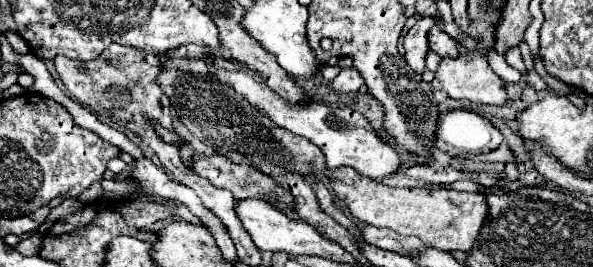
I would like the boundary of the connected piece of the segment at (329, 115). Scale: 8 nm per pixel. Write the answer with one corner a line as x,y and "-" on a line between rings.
206,52
202,56
202,60
206,60
212,76
216,76
218,80
222,80
222,84
228,84
234,92
238,92
240,96
244,96
252,106
256,106
256,110
264,112
276,126
286,128
298,136
308,138
310,142
314,142
326,156
326,166
328,168
340,168
340,166
350,166
354,168
358,174
368,176
368,178
384,178
390,176
398,170
400,166
400,158
396,154
394,148
390,148
388,144
384,144
372,130
370,122
360,114
354,112
350,108
332,108
326,104
318,104
318,102
304,102
304,104
290,104
284,98
280,98
276,92
272,92
264,80
260,80
260,74
254,72
248,66
238,66
236,70
228,70
224,72
222,68
214,66
214,60
218,56
212,52

